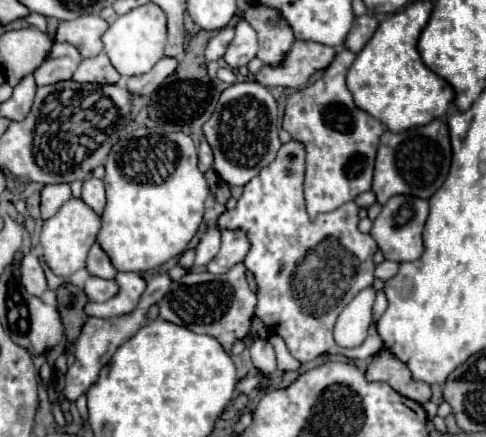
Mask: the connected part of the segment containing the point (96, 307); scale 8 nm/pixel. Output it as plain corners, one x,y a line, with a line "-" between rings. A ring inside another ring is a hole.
119,272
115,280
119,282
119,294
115,298
109,298
107,302
89,302
85,310
87,316
111,318
117,314
127,314
137,306
145,290
145,280
139,274
123,274
123,272

